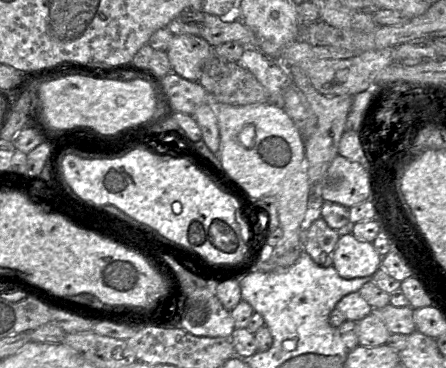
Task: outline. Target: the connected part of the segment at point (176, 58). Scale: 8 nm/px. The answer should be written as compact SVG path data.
M182 34L172 37L166 53L174 73L198 82L203 66L214 54L214 48L200 36Z

